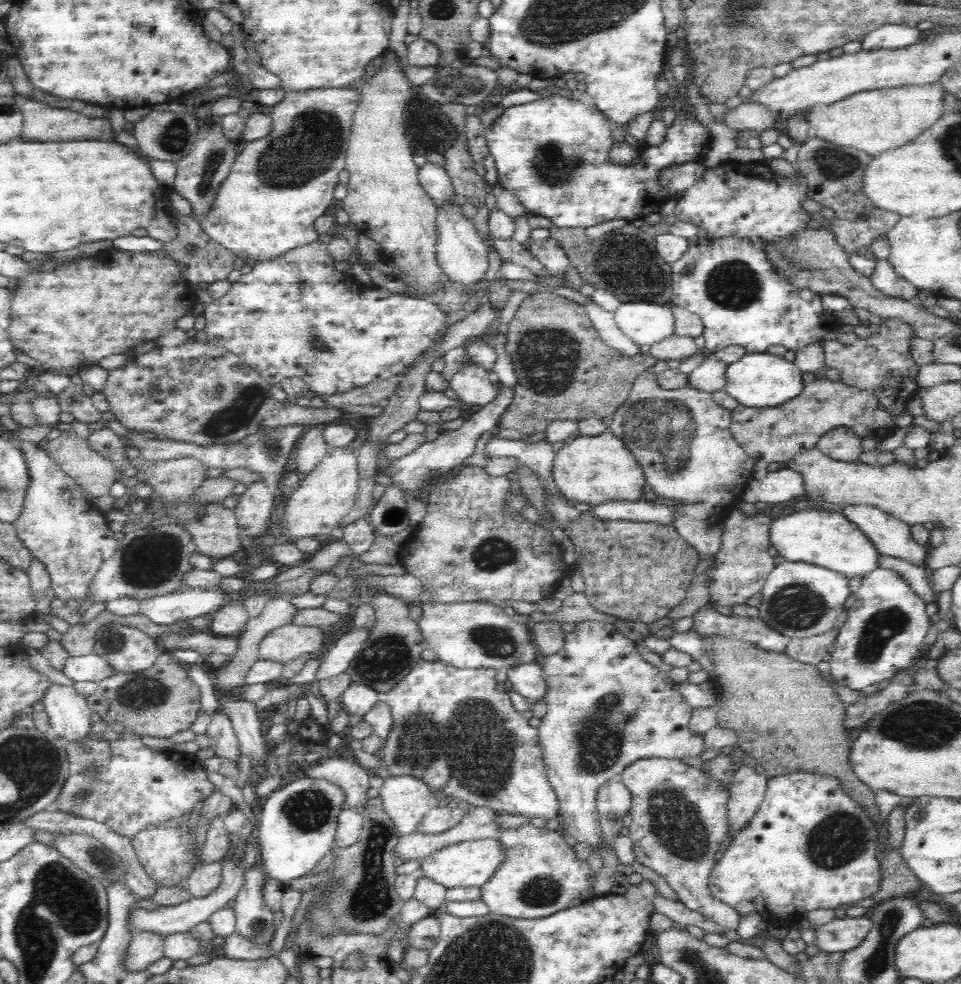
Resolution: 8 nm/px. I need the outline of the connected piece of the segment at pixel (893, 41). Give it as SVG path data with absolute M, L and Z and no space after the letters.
M889 24L869 32L861 40L861 50L900 50L915 45L920 38L917 27Z

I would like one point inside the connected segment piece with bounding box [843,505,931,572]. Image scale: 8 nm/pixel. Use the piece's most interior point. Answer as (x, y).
(891, 537)

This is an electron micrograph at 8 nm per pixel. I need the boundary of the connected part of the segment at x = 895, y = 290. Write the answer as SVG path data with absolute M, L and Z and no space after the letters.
M888 258L875 260L875 269L869 278L874 287L886 294L886 297L900 298L904 301L912 301L917 298L917 289L896 274Z

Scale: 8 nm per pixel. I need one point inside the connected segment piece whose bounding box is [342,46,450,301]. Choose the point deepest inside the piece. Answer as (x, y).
(385, 200)

